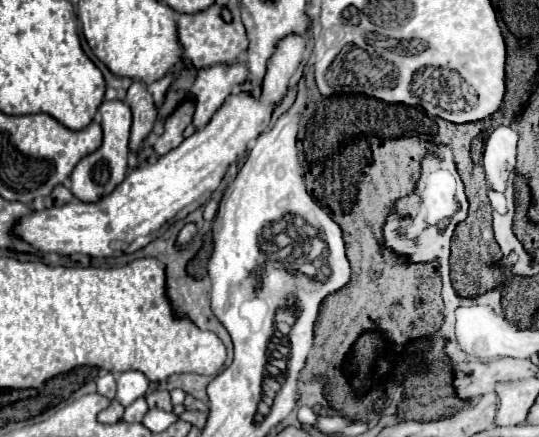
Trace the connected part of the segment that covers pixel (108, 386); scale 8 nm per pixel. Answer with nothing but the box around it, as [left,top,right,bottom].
[97,373,117,401]

